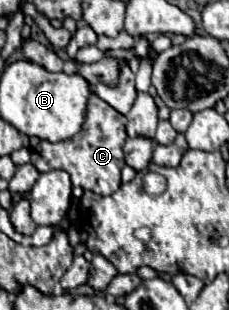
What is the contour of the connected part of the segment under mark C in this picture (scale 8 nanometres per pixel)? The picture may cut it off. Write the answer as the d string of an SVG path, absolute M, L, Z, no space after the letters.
M91 93L81 131L67 141L59 141L59 143L41 141L31 151L31 163L37 167L39 173L63 169L71 175L73 185L89 189L97 195L115 193L115 189L119 189L121 185L121 169L125 165L125 159L123 159L123 143L127 139L125 125L127 125L125 115L111 109L111 105L107 105L103 99Z

